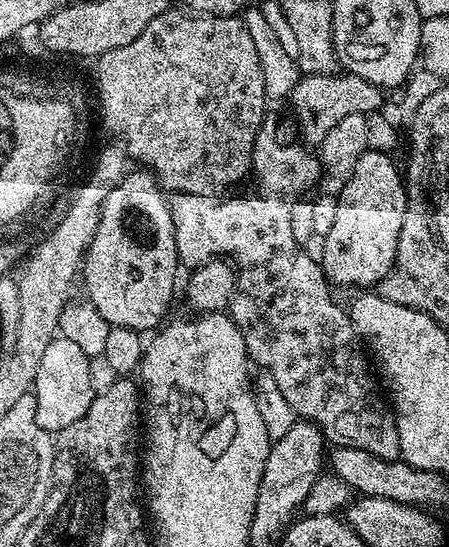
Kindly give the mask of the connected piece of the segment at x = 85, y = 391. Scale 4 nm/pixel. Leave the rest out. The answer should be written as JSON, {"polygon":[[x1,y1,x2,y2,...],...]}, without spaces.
{"polygon":[[58,336,47,344,43,360,39,360,39,372,33,381,31,393,37,401,37,419,44,430,60,432,75,420,79,420,91,408,94,392,91,386,90,357,85,355,74,341]]}

